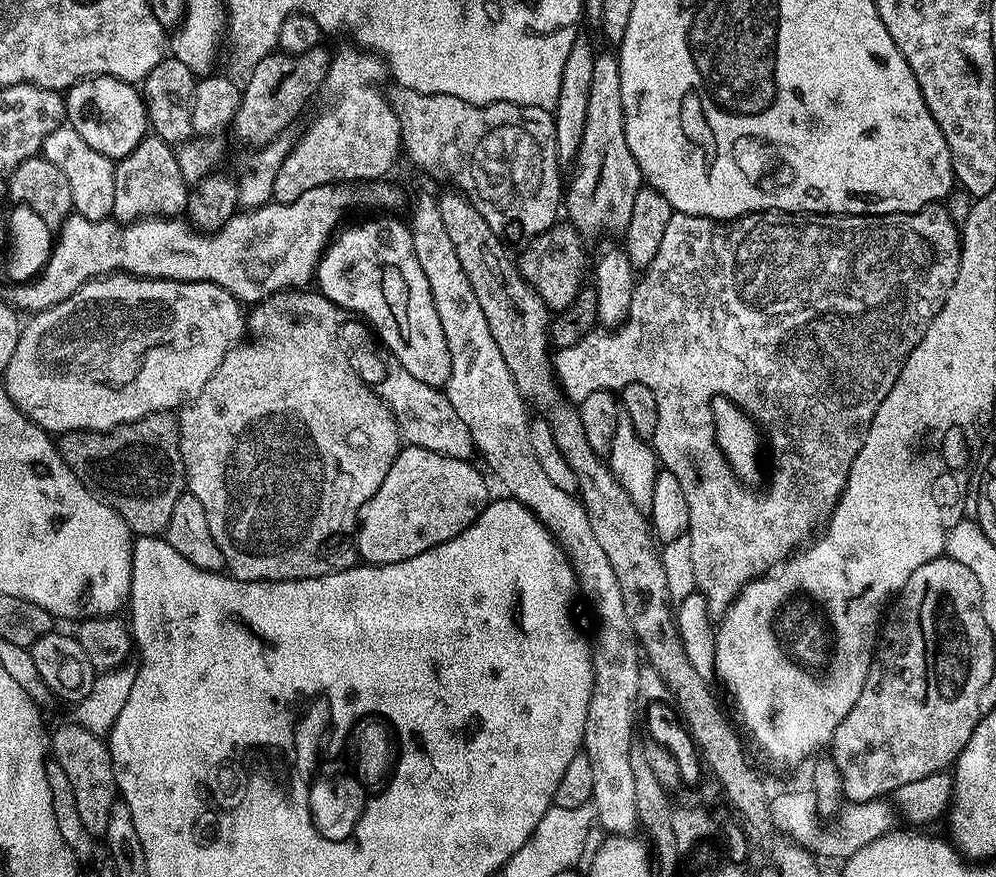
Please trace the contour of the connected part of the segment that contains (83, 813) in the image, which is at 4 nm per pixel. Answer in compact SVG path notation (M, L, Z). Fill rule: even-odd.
M69 722L50 736L50 752L55 763L66 770L66 778L74 786L74 798L78 802L78 814L82 817L82 826L90 830L94 838L103 837L106 822L110 822L110 810L118 802L114 766L108 753L108 745L99 736L95 736L82 725Z

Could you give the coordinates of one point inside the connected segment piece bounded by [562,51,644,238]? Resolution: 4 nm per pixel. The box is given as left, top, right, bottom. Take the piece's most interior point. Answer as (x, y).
(605, 179)

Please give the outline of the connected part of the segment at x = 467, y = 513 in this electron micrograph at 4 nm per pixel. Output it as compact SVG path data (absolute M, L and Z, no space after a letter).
M401 447L382 486L362 506L354 547L364 564L397 564L466 530L490 502L484 476L468 460Z

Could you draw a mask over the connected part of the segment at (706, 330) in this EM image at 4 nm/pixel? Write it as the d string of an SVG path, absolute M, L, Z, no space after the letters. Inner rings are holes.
M930 204L917 212L899 212L885 216L752 212L749 216L739 216L736 220L727 222L673 212L670 222L666 222L666 234L662 234L658 254L654 254L654 258L636 281L636 289L630 298L628 317L615 330L593 330L581 337L576 344L561 348L555 353L556 378L569 401L582 401L595 392L619 390L630 382L642 382L642 386L650 386L650 390L654 390L654 398L658 402L658 430L654 437L656 455L663 471L674 474L686 494L686 506L690 506L690 526L686 535L690 538L694 578L699 595L704 595L710 611L717 614L727 612L748 581L765 575L770 568L775 568L797 547L795 544L799 540L807 541L817 529L827 525L829 516L844 493L850 466L858 450L862 450L862 442L870 430L870 422L874 414L878 414L878 406L882 406L882 398L886 398L894 382L898 382L898 374L906 358L912 353L914 346L922 342L922 334L926 334L938 310L942 310L942 302L946 302L946 294L950 294L950 286L954 286L954 278L958 278L960 233L958 224L951 220L946 208L940 204ZM716 396L726 396L736 401L757 425L766 429L766 444L767 447L768 444L772 447L772 464L776 469L772 472L772 481L765 492L755 492L752 489L755 487L739 480L728 465L728 459L719 446L712 417L712 400Z

